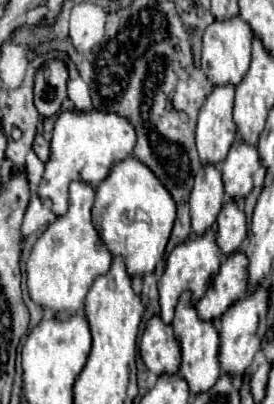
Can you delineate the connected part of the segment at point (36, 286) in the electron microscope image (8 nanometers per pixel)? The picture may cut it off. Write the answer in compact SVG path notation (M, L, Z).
M72 182L70 184L70 198L68 198L68 212L62 218L56 218L48 226L48 230L34 244L32 254L28 258L28 264L26 264L28 294L34 304L42 306L44 310L50 310L54 316L70 316L70 314L80 312L86 292L90 290L90 286L94 284L94 280L98 276L108 272L108 268L112 264L112 254L106 248L102 248L100 236L92 224L92 216L90 216L92 204L94 204L94 188L84 182Z

